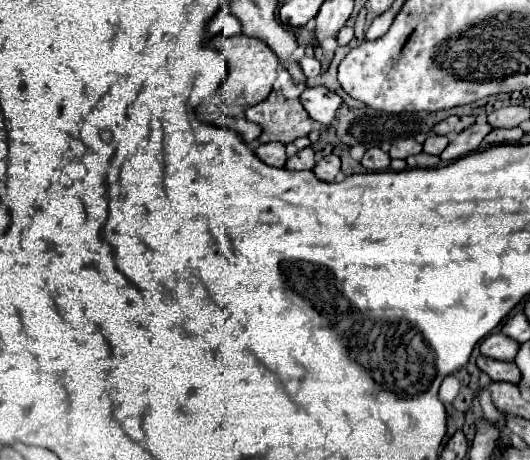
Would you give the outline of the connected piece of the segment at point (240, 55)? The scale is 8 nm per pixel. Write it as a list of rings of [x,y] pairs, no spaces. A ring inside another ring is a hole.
[[[240,33],[240,35],[234,35],[234,37],[214,37],[208,45],[220,49],[226,55],[226,59],[228,59],[228,75],[224,77],[216,99],[212,103],[206,103],[206,107],[204,107],[206,113],[216,111],[216,107],[224,99],[234,101],[238,107],[242,105],[244,111],[246,111],[248,107],[258,105],[260,101],[264,101],[270,95],[272,85],[274,85],[274,81],[278,77],[278,57],[272,53],[270,47],[266,47],[266,43],[262,39],[248,37],[248,35]]]

